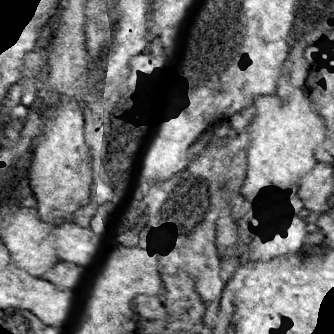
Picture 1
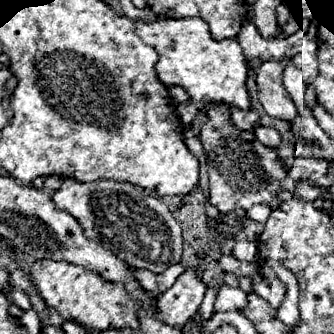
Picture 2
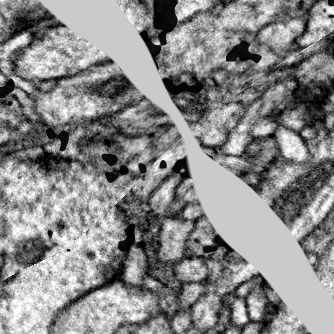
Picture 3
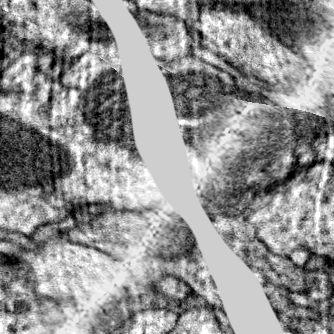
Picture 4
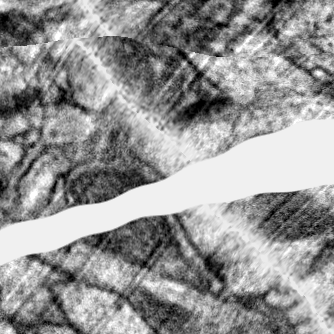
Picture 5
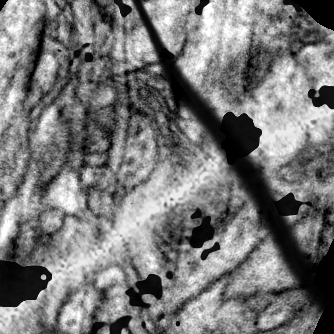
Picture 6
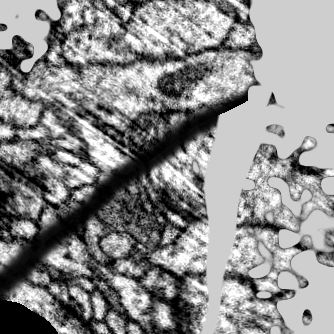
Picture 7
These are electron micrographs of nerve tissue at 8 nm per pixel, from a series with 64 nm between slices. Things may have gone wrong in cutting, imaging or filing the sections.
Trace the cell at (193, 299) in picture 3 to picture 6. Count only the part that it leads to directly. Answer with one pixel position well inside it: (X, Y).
(91, 68)

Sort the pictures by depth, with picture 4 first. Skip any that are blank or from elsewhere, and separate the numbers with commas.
4, 1, 2, 5, 6, 7, 3

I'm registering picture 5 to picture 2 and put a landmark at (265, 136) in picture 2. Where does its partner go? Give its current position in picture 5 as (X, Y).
(168, 36)

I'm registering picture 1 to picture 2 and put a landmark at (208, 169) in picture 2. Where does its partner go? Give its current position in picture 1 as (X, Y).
(172, 176)

